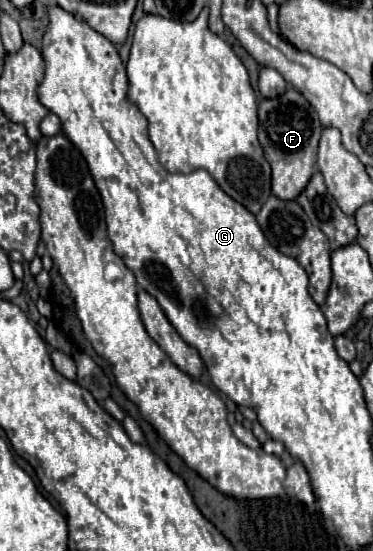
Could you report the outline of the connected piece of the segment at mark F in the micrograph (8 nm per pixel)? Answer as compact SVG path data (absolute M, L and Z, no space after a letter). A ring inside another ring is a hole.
M288 89L276 99L262 99L258 105L258 117L258 141L264 149L266 161L272 167L272 193L282 201L294 201L316 171L316 151L322 135L318 115L296 89Z

